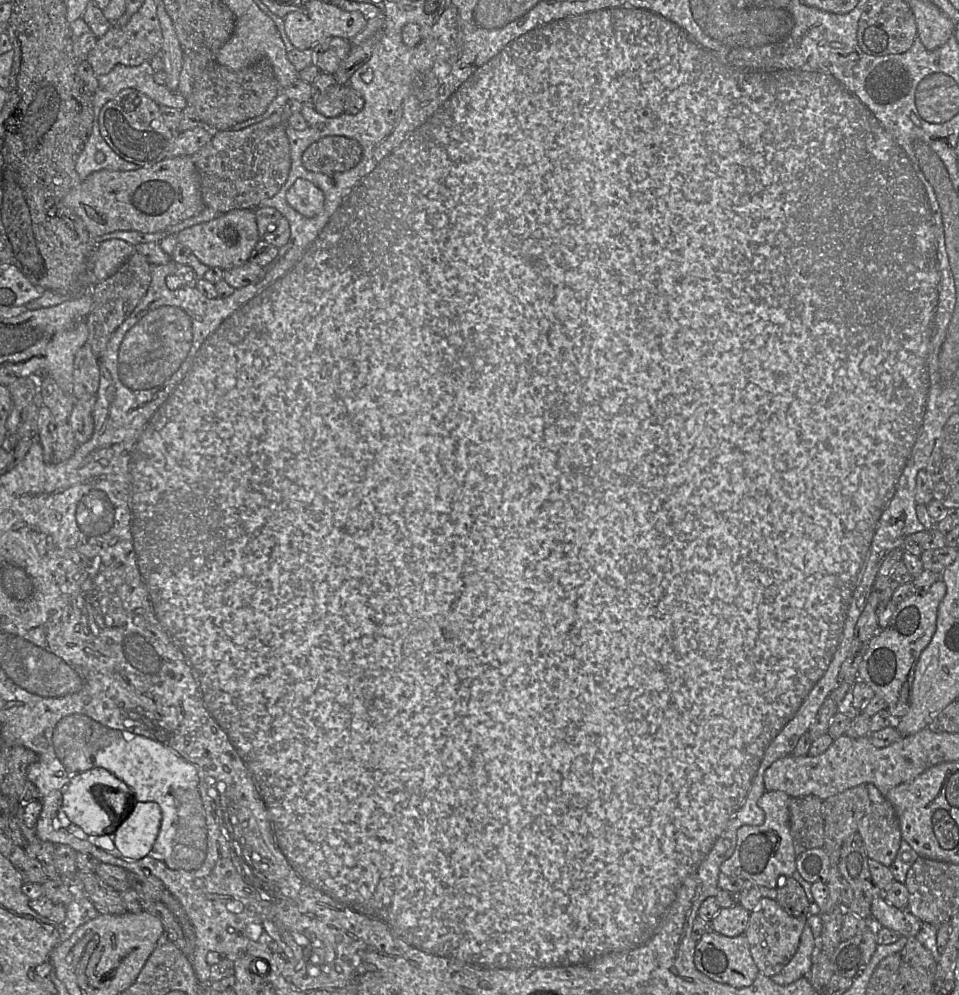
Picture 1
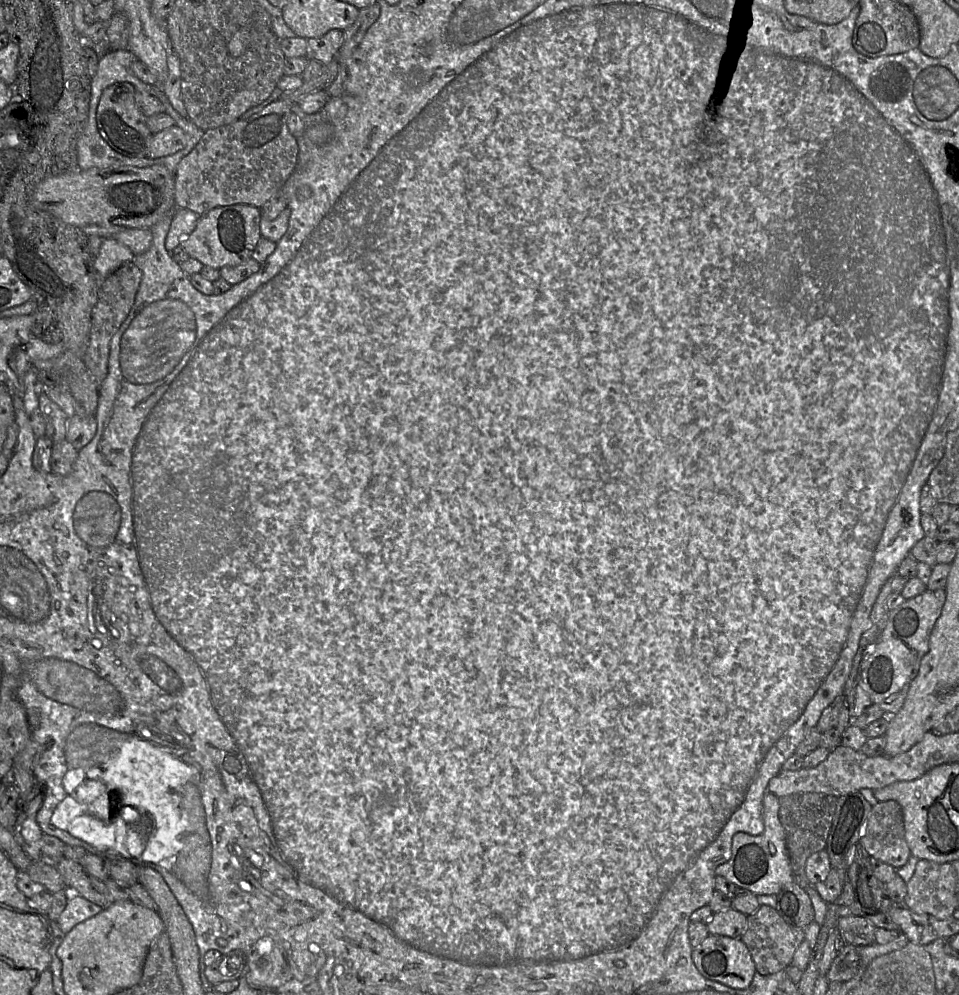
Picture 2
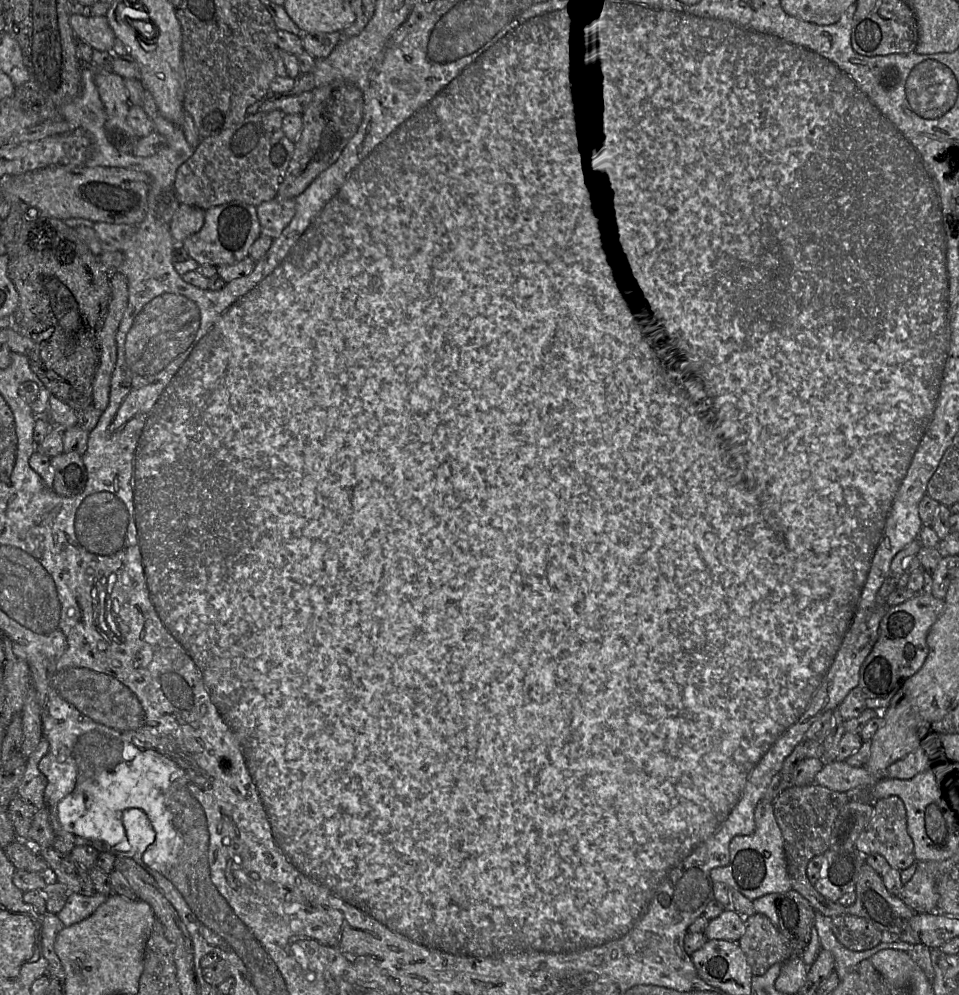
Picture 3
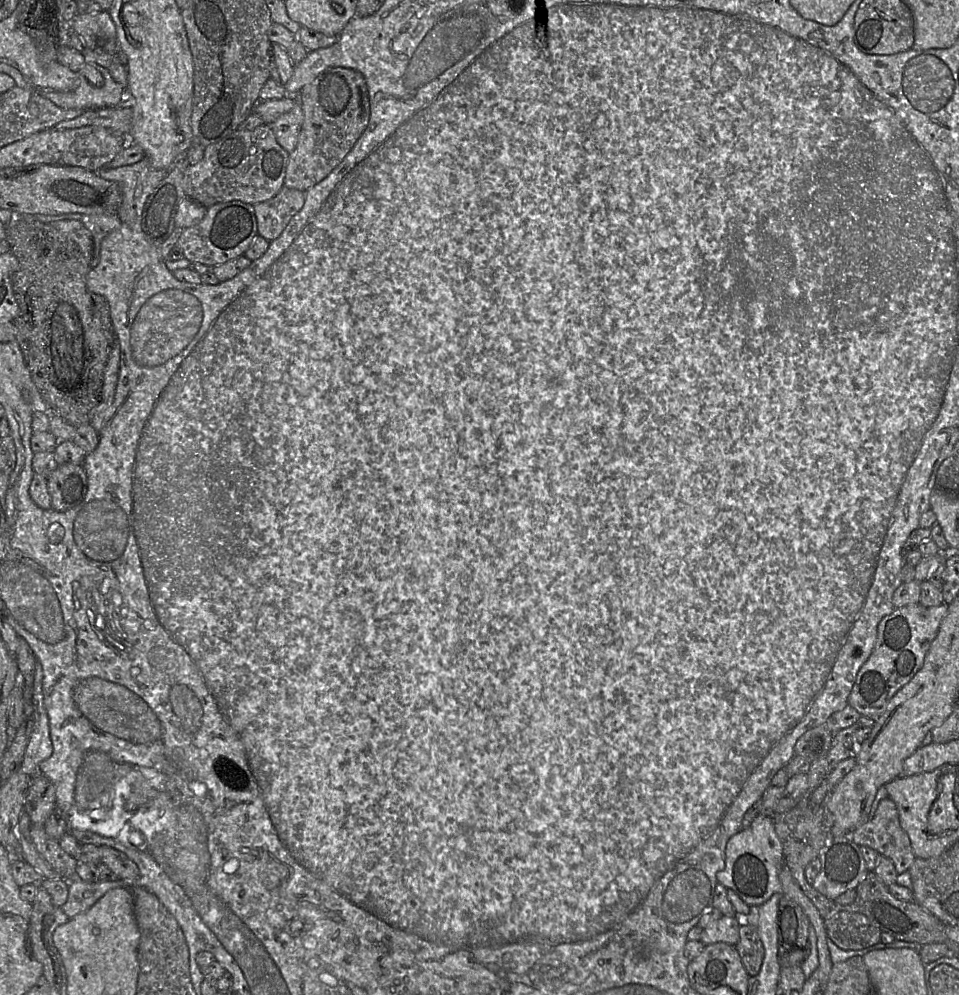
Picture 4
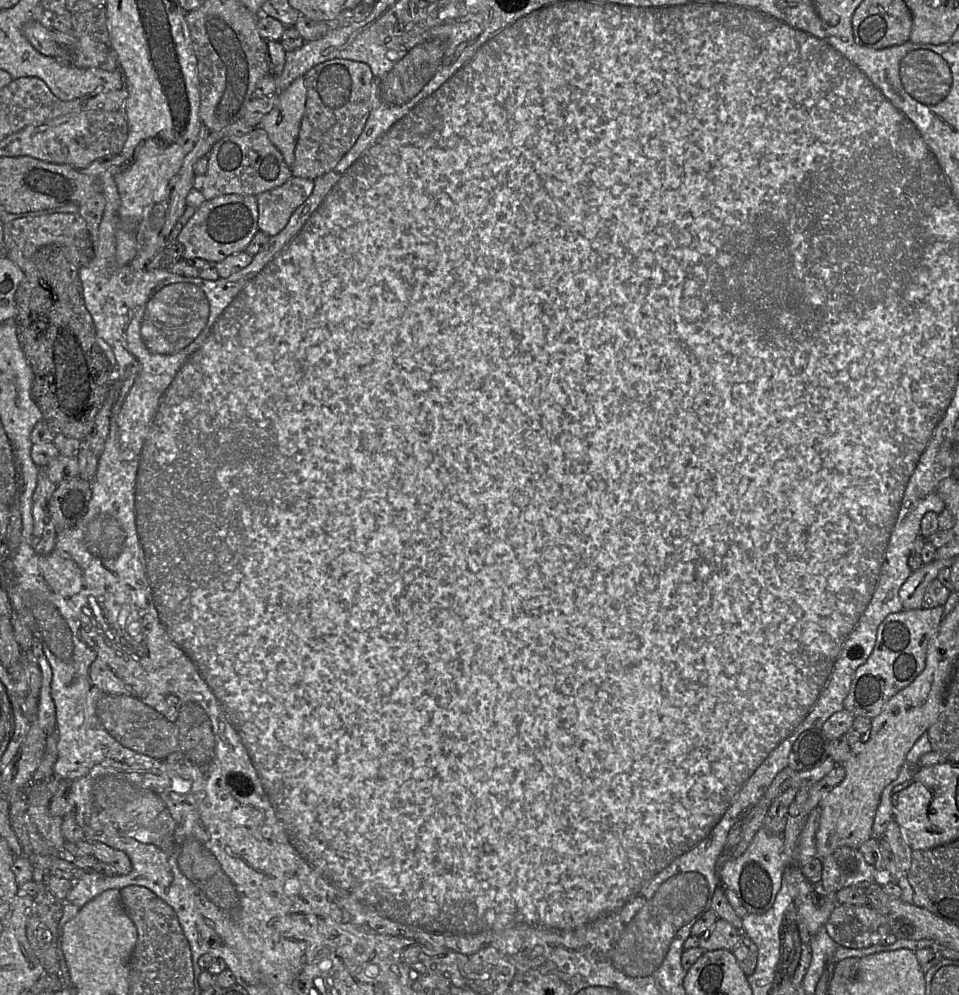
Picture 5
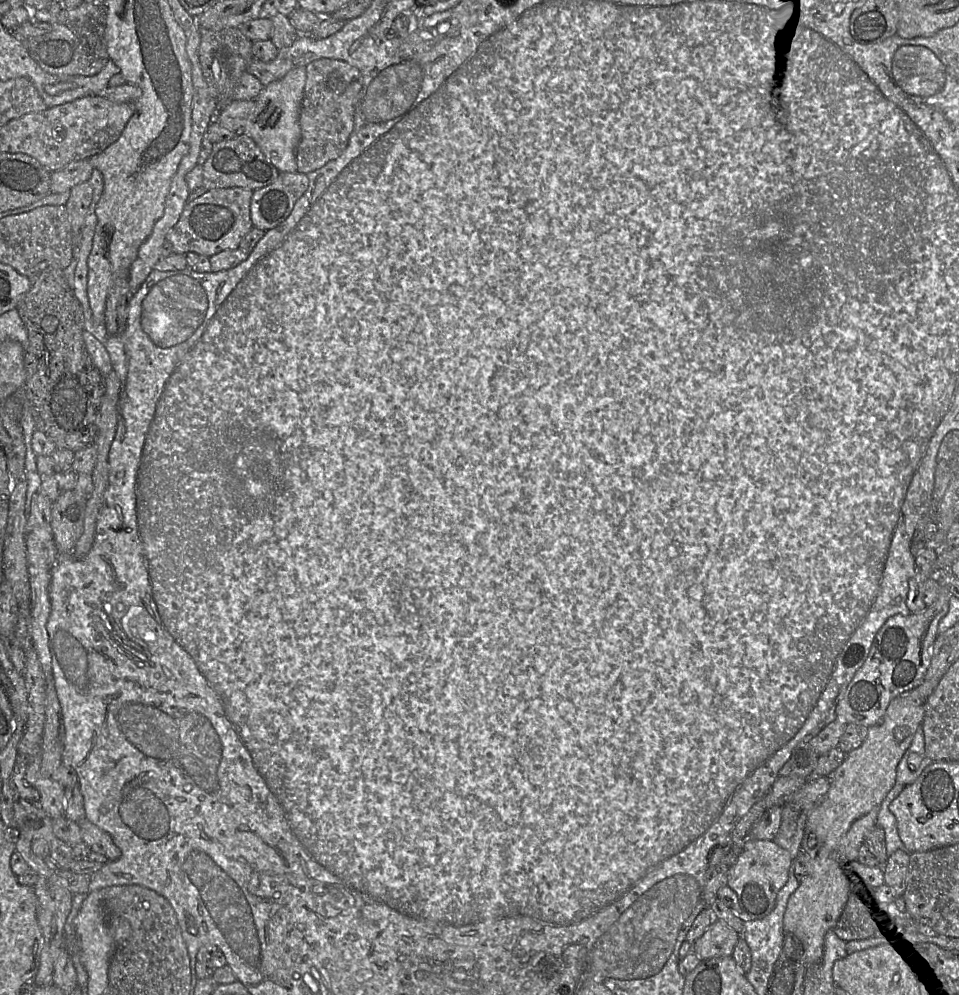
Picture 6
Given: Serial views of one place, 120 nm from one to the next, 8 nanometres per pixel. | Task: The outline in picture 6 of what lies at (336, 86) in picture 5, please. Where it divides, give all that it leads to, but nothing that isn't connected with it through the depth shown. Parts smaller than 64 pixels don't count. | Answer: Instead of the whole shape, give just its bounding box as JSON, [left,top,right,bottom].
[297,58,362,173]

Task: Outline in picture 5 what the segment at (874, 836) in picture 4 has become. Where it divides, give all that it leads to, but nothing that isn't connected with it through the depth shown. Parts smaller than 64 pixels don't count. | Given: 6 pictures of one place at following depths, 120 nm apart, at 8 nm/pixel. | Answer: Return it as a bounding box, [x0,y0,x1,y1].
[880,820,912,883]

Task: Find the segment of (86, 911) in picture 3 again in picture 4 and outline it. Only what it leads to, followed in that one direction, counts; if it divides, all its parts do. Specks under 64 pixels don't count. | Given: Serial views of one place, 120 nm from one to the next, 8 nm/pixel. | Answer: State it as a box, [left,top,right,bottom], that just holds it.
[61,878,129,918]

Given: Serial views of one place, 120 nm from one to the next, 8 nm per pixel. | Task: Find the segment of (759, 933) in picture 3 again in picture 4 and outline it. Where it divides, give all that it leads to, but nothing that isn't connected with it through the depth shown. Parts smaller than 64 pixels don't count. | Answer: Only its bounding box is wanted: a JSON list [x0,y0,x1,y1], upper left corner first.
[735,920,764,976]

